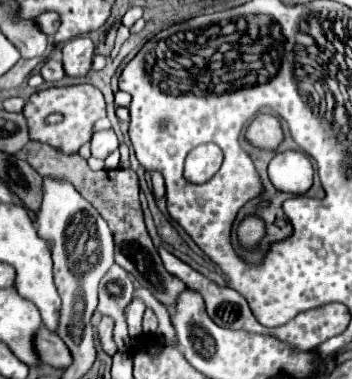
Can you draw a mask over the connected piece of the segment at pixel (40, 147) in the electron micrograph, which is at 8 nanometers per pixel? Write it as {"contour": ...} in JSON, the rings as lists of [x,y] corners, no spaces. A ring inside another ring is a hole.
{"contour":[[[30,140],[22,150],[18,150],[16,158],[28,162],[42,176],[70,182],[80,192],[80,196],[86,198],[104,216],[110,230],[114,232],[116,264],[124,266],[124,270],[128,270],[136,278],[136,282],[140,286],[148,288],[154,294],[154,298],[160,300],[164,306],[168,306],[170,310],[176,306],[176,300],[184,292],[186,286],[184,286],[184,282],[176,280],[172,274],[166,272],[166,268],[158,256],[158,250],[152,244],[152,238],[144,226],[144,216],[142,216],[142,208],[140,208],[140,200],[138,200],[138,196],[140,196],[138,176],[132,168],[94,172],[88,168],[86,160],[80,158],[80,154],[64,156],[64,154],[48,148],[48,144],[34,142],[34,140]]]}

